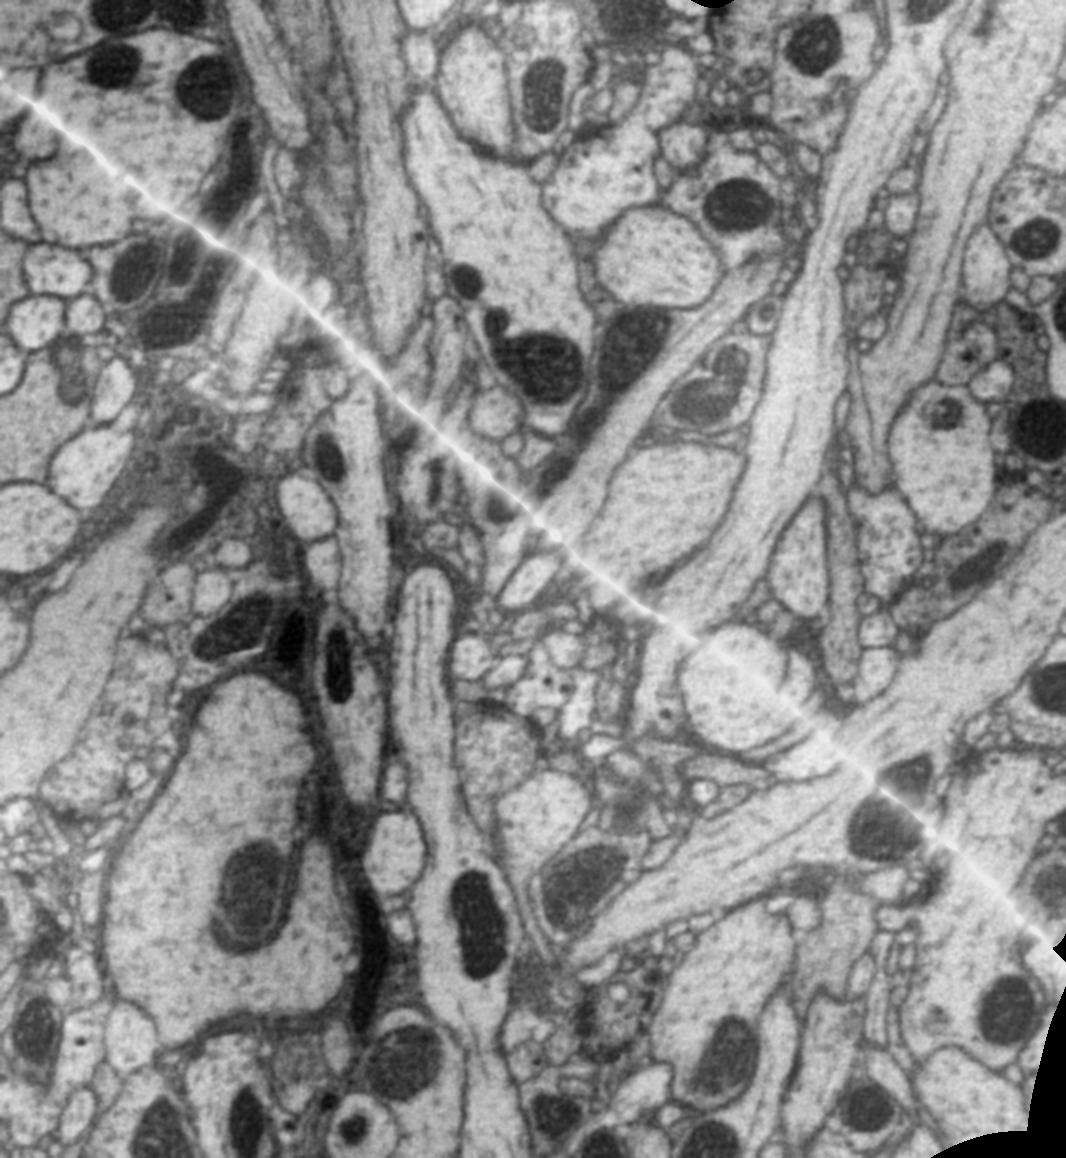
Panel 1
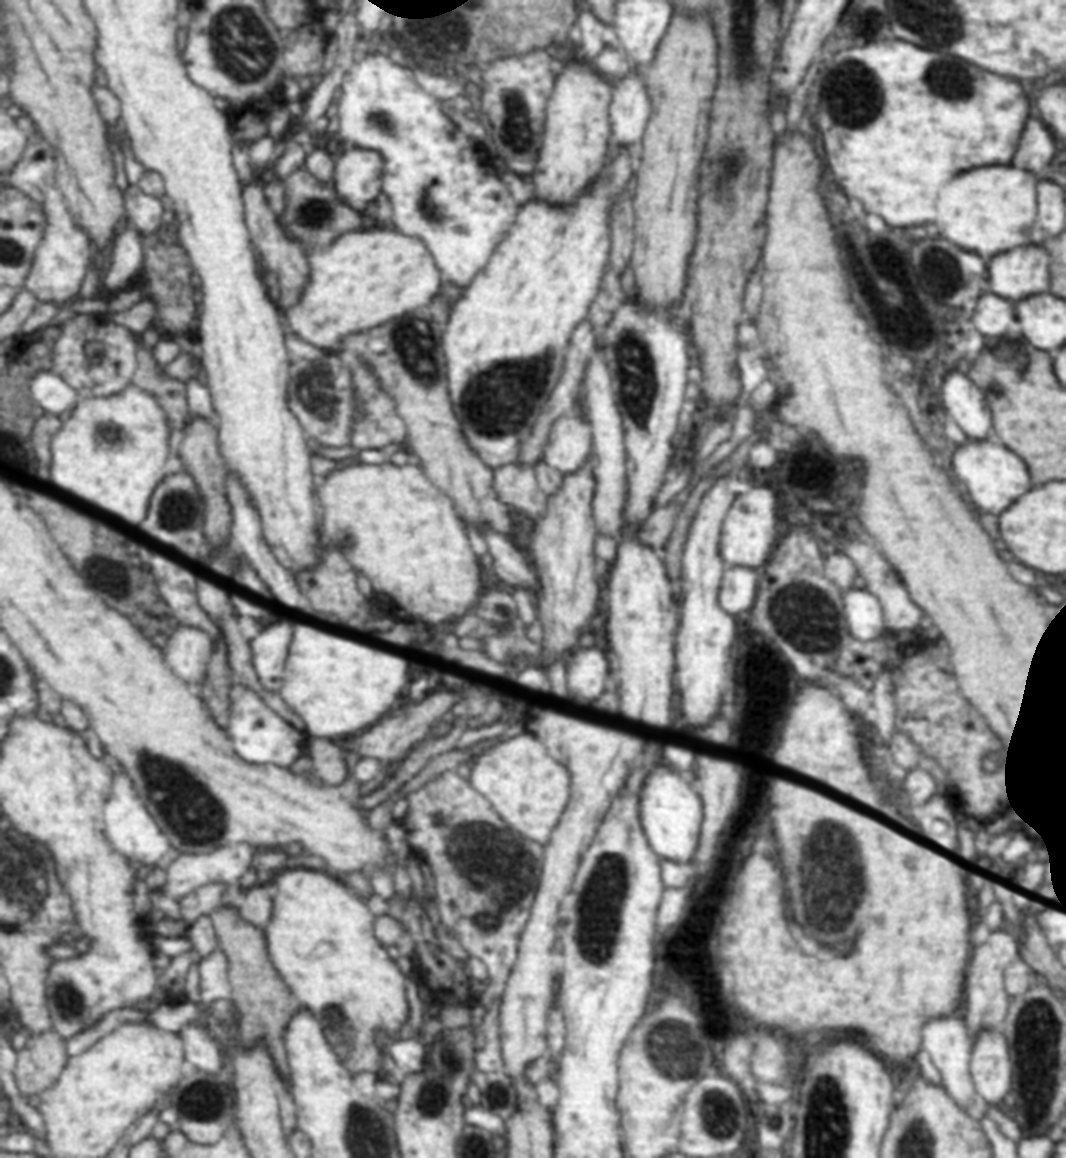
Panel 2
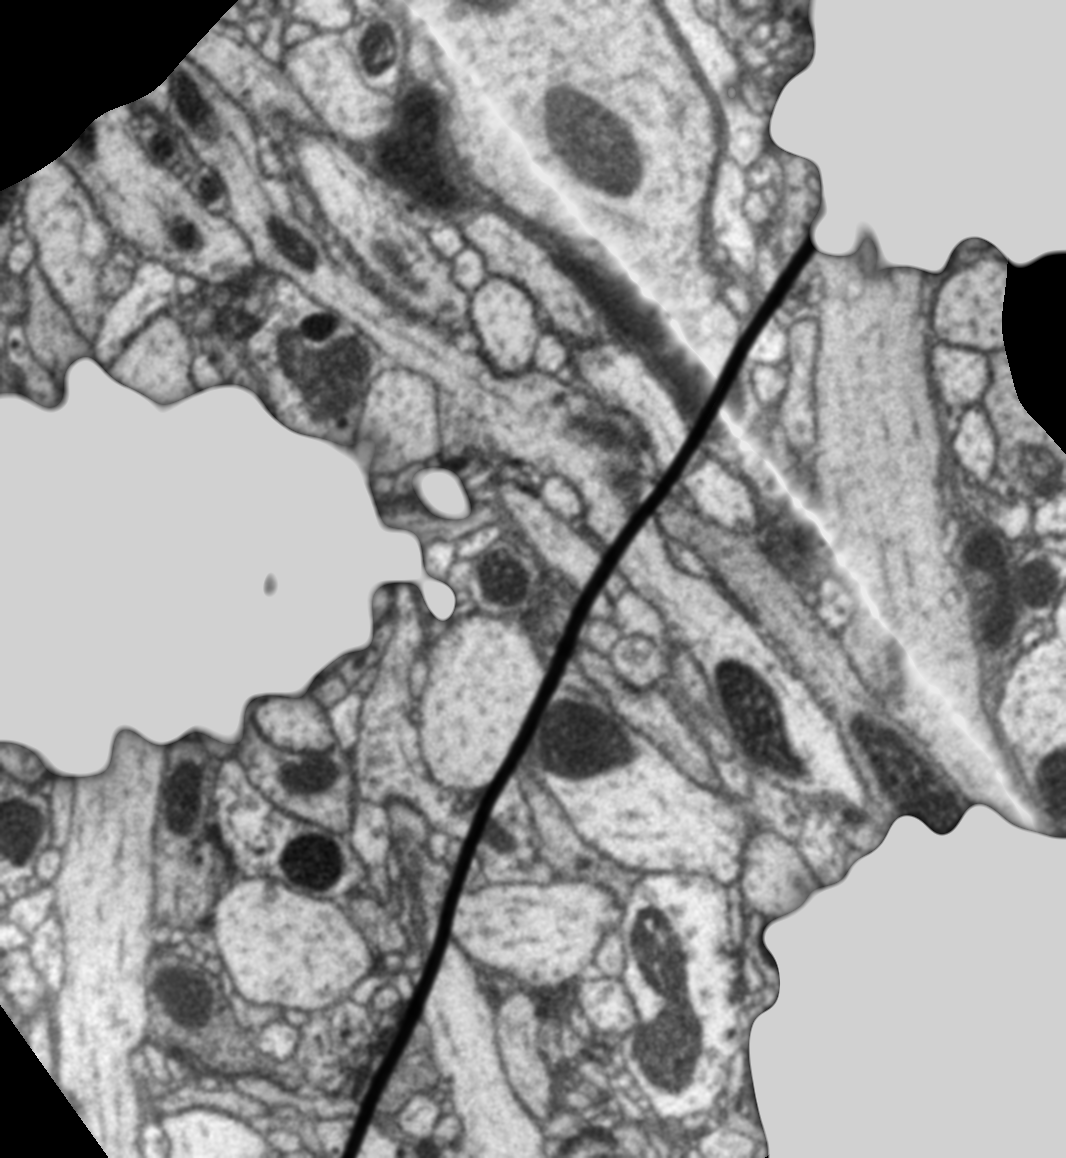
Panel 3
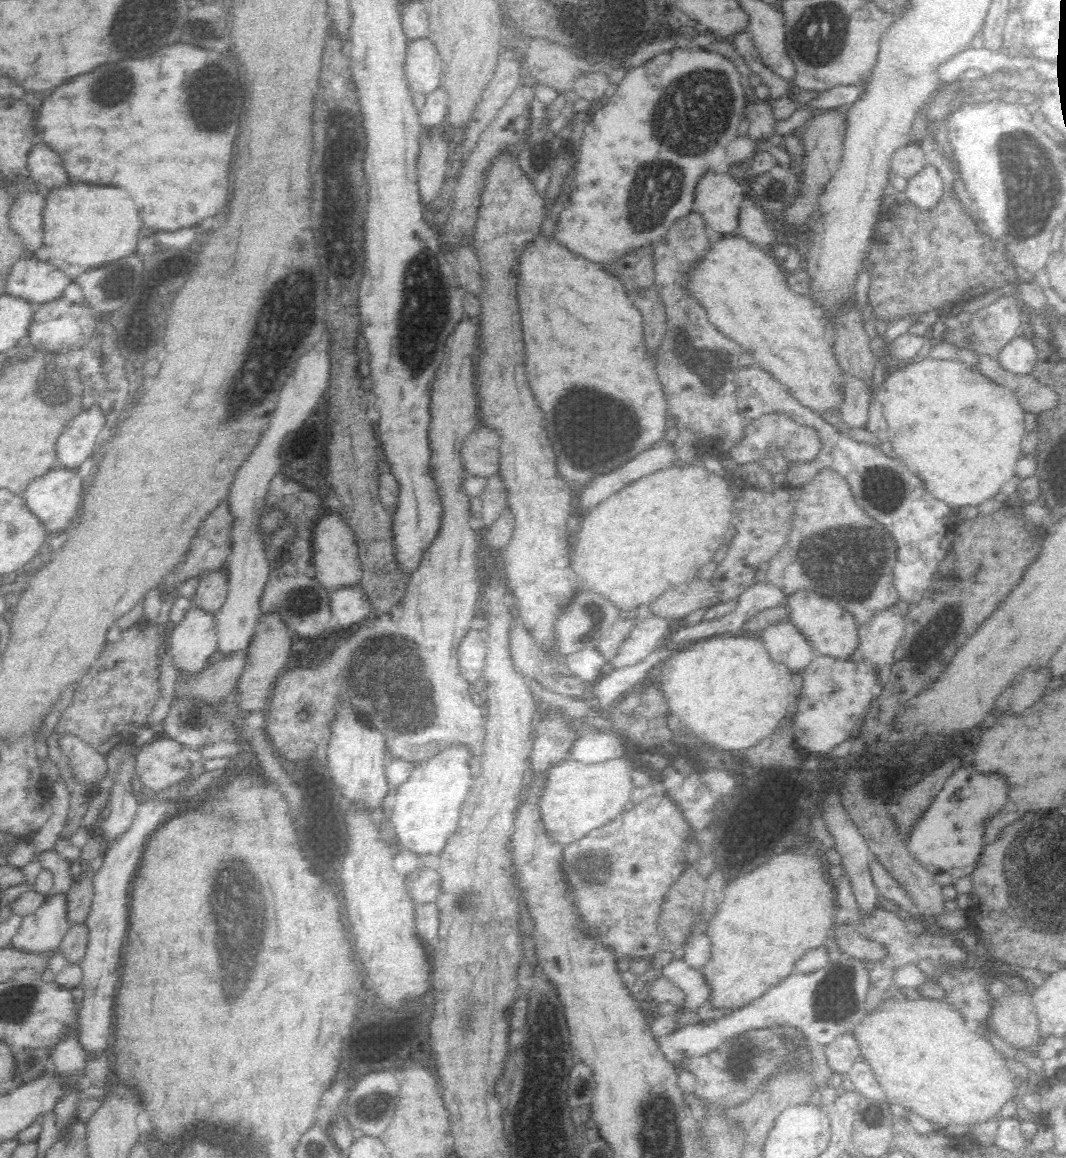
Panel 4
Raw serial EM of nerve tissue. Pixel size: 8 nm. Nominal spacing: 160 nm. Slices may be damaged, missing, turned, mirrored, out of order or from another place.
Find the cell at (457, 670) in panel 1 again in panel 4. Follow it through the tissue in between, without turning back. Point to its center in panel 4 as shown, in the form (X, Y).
(472, 653)

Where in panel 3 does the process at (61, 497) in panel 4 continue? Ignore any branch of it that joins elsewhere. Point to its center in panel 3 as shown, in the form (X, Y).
(960, 374)

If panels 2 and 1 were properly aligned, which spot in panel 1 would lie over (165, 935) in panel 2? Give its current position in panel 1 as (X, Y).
(911, 947)

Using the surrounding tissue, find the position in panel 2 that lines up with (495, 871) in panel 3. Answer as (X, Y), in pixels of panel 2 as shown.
(339, 361)

